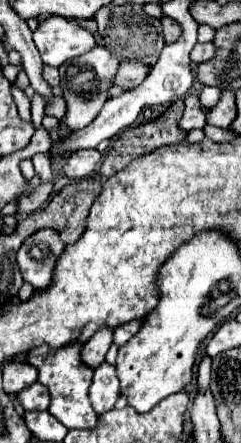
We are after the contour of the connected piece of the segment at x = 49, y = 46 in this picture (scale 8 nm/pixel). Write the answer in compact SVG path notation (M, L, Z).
M49 17L33 31L33 41L39 49L43 63L59 67L65 61L89 53L97 47L95 37L77 21L63 17Z

